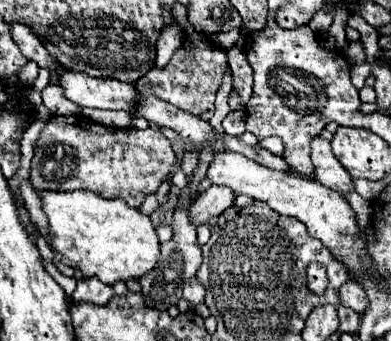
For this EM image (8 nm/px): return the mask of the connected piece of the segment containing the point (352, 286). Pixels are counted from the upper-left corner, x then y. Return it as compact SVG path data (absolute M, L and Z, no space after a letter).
M350 280L340 286L340 304L342 306L348 306L348 308L356 310L358 314L362 314L366 310L366 302L368 302L366 290L358 282Z

